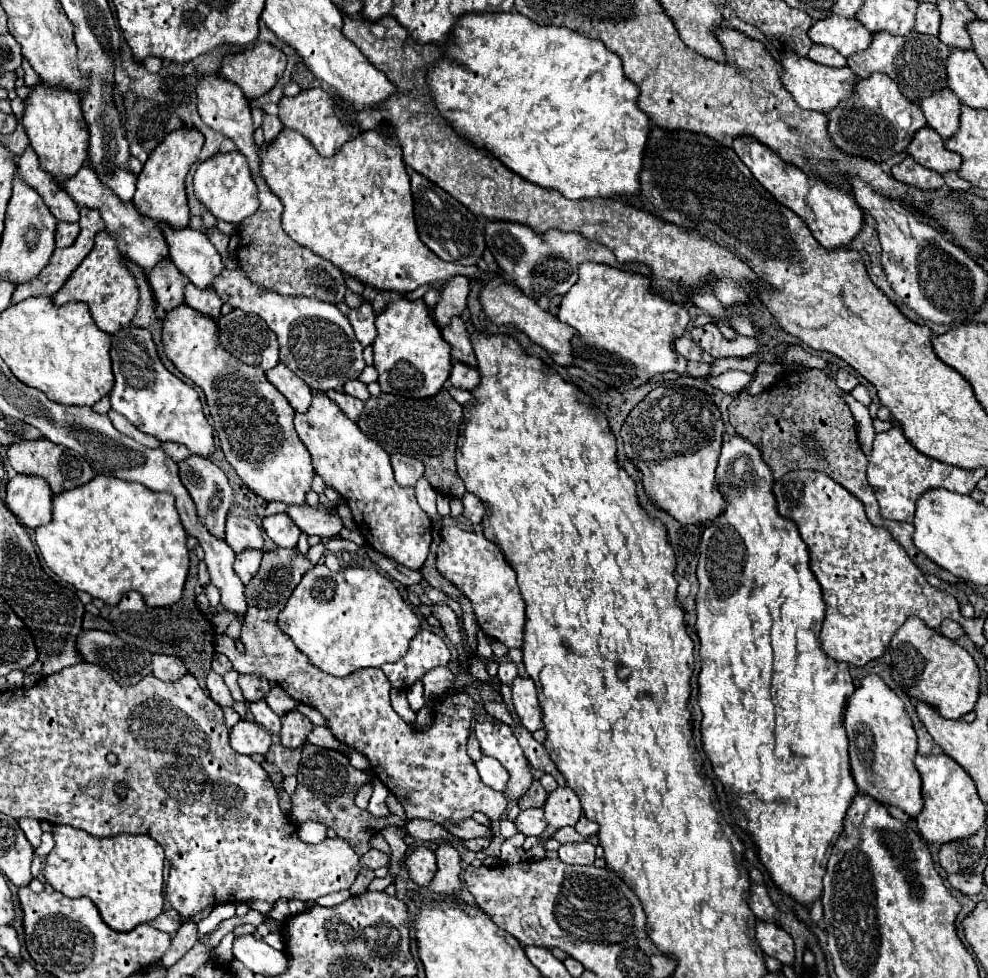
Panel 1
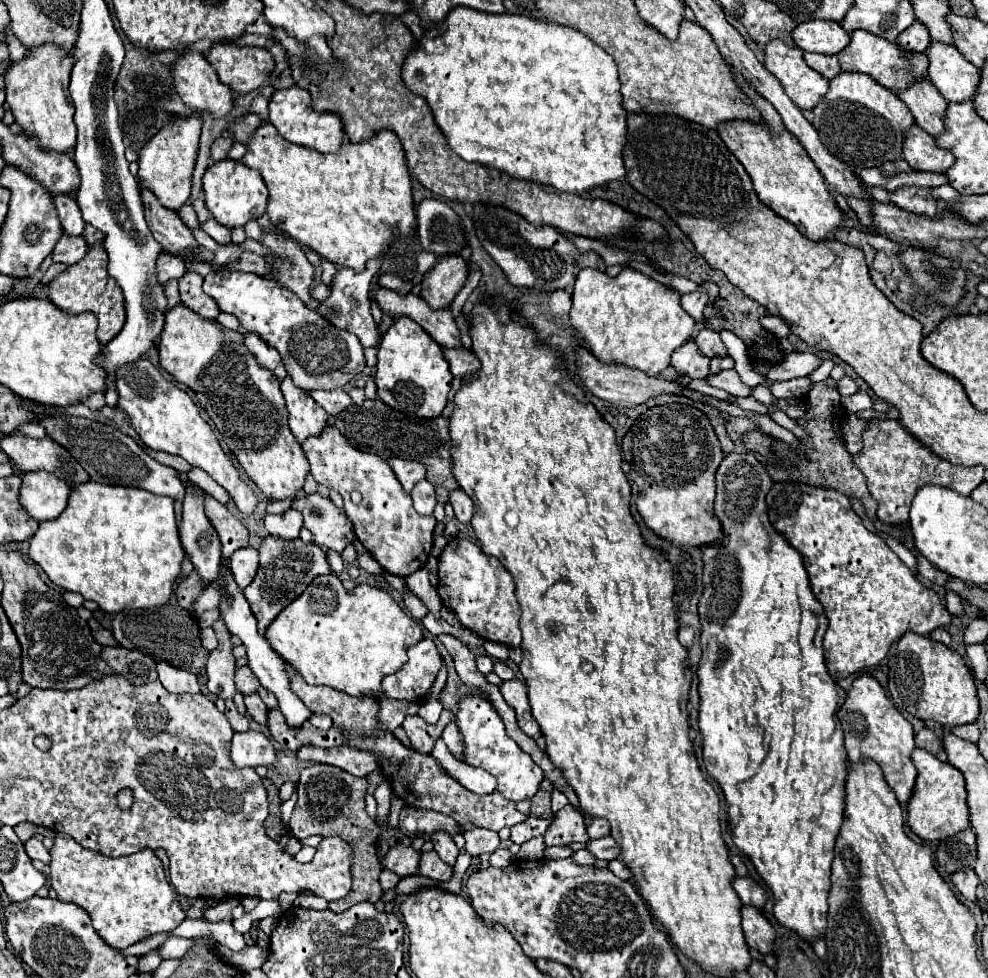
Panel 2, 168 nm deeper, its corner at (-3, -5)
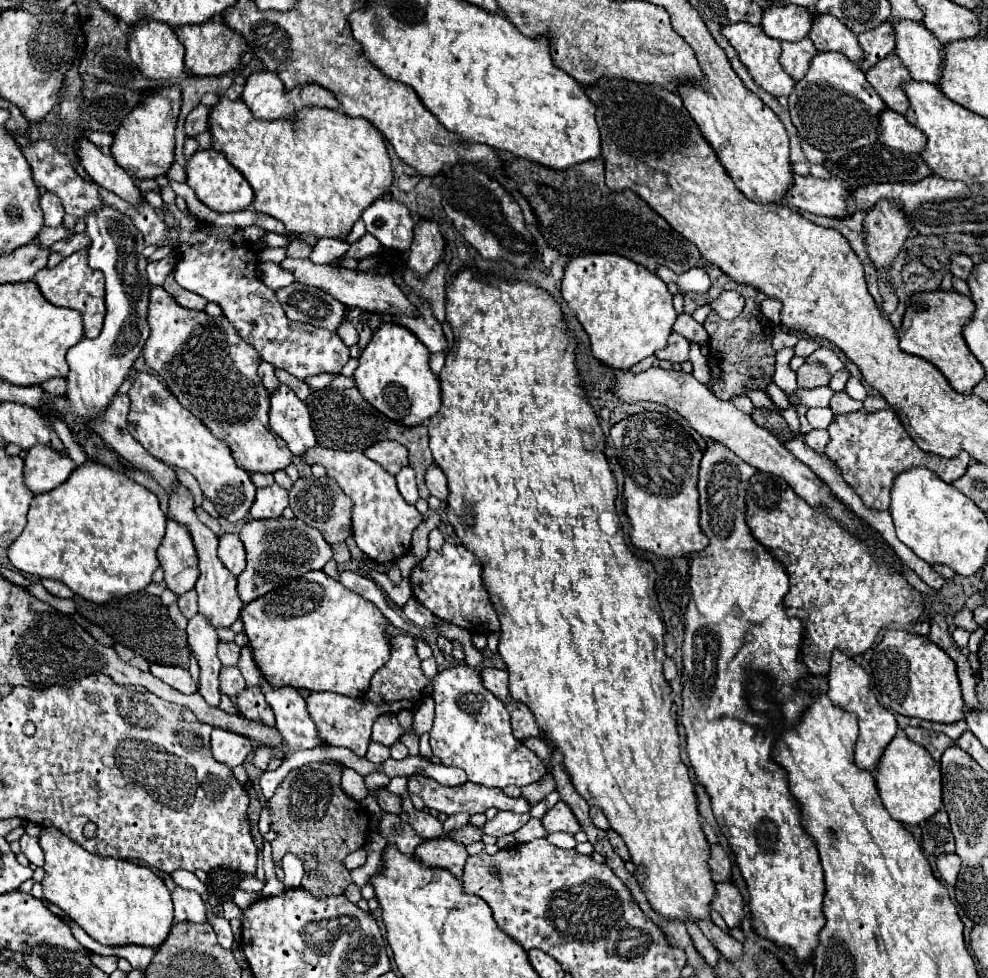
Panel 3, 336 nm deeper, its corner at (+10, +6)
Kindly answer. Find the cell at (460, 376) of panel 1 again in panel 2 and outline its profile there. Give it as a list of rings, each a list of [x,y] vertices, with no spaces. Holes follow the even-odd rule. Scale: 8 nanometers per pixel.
[[[443,348],[443,354],[449,362],[449,368],[451,368],[451,374],[457,376],[457,378],[465,378],[467,374],[475,374],[479,370],[479,360],[477,356],[471,352],[471,350],[447,350]]]

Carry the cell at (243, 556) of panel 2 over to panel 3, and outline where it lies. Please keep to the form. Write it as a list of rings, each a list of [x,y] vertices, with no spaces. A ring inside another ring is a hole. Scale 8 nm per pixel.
[[[222,535],[220,537],[220,547],[218,547],[218,557],[224,563],[224,567],[232,575],[240,575],[246,567],[246,557],[244,557],[244,545],[238,535]]]

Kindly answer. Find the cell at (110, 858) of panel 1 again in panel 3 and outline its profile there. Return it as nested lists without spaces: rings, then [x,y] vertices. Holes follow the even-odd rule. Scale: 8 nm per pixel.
[[[44,827],[38,839],[46,855],[44,897],[74,919],[94,941],[108,947],[144,945],[154,949],[166,941],[174,921],[172,899],[164,881],[148,867],[92,855],[56,827]]]

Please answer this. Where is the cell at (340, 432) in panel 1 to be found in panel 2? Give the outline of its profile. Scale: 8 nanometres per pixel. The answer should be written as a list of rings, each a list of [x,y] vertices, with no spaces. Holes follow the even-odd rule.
[[[331,424],[325,426],[325,432],[321,432],[321,436],[309,436],[309,440],[305,440],[303,444],[303,450],[311,464],[313,478],[343,496],[345,512],[353,522],[359,542],[387,572],[405,578],[423,568],[433,546],[435,518],[415,512],[411,494],[401,488],[401,484],[393,476],[393,470],[383,458],[353,448]],[[353,490],[361,492],[361,504],[351,502],[349,494]]]

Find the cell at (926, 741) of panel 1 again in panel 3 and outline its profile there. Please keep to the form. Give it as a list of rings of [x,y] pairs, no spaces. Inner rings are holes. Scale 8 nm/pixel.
[[[906,727],[904,733],[908,735],[908,739],[912,739],[914,743],[922,745],[936,761],[940,761],[944,749],[952,747],[954,741],[950,737],[946,737],[944,733],[934,733],[934,731],[926,731],[922,727]]]

